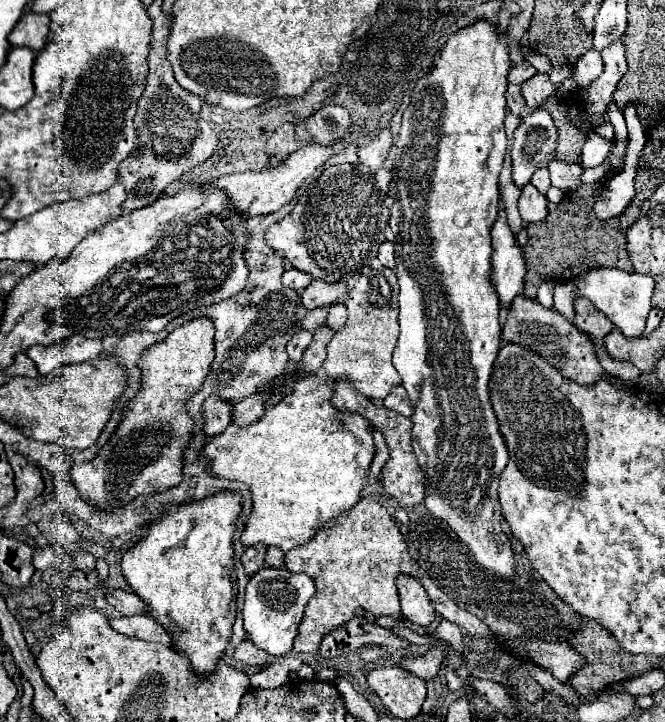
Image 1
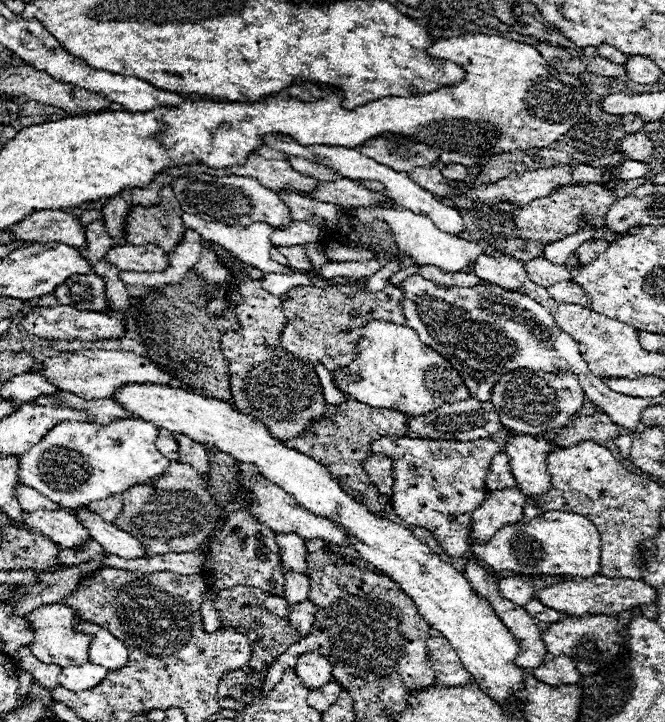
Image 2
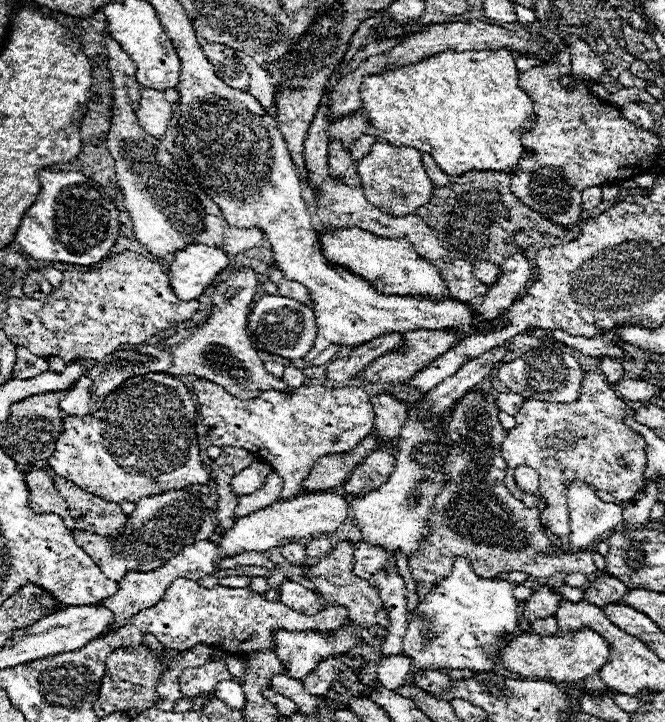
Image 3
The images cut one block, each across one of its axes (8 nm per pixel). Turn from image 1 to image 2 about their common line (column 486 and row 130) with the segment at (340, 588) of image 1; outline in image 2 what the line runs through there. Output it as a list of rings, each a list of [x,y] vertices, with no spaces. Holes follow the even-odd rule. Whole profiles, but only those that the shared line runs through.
[[[626,114],[624,116],[624,130],[628,134],[634,134],[634,132],[640,132],[644,128],[644,120],[638,116],[638,114]]]

